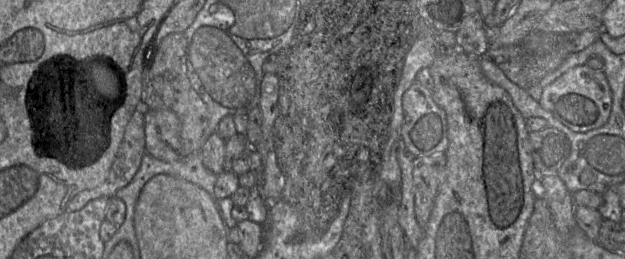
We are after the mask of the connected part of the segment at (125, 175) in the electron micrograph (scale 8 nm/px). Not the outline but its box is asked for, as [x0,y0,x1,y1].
[67,110,147,211]

